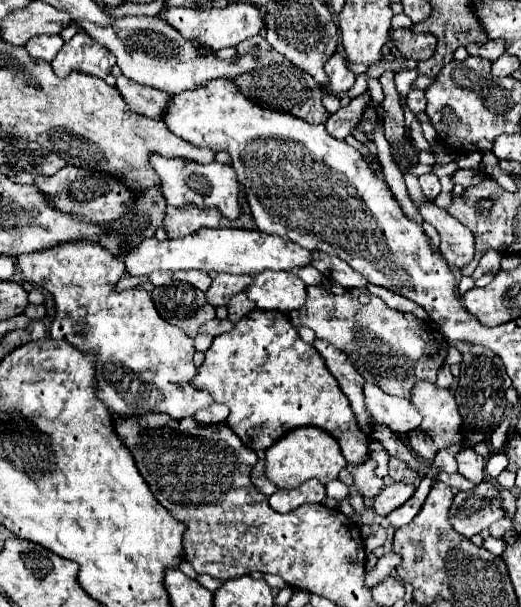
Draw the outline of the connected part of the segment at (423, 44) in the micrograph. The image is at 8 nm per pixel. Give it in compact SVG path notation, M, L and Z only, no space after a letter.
M393 29L391 41L403 53L403 57L415 61L429 59L437 45L437 39L431 33L413 33L411 29Z

